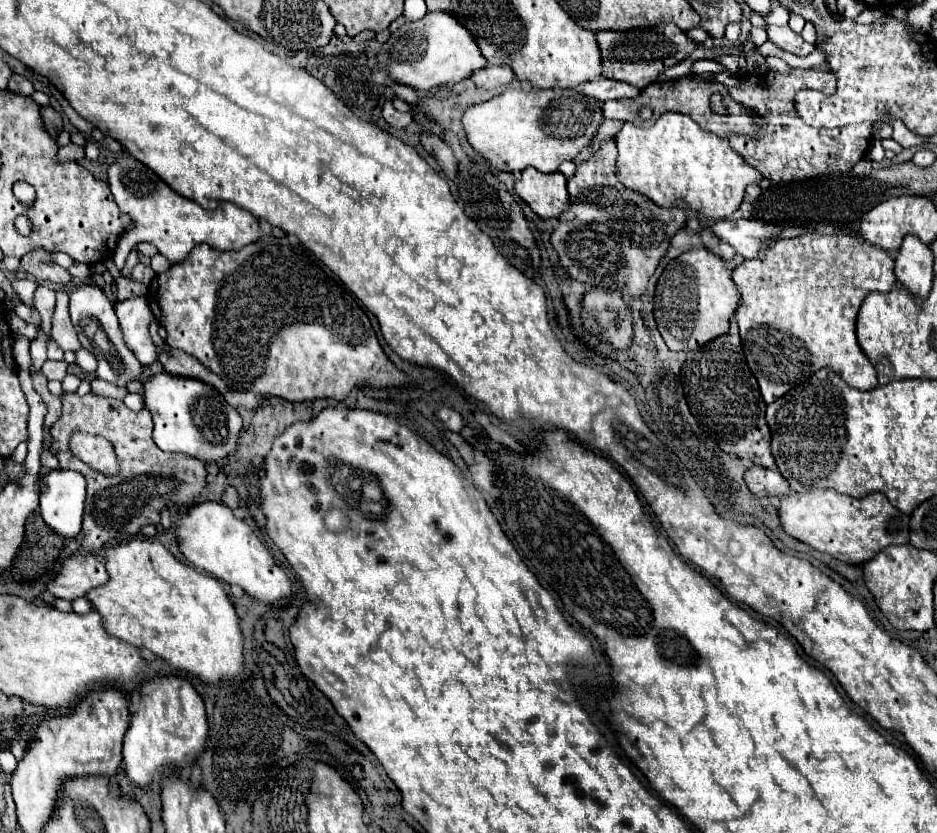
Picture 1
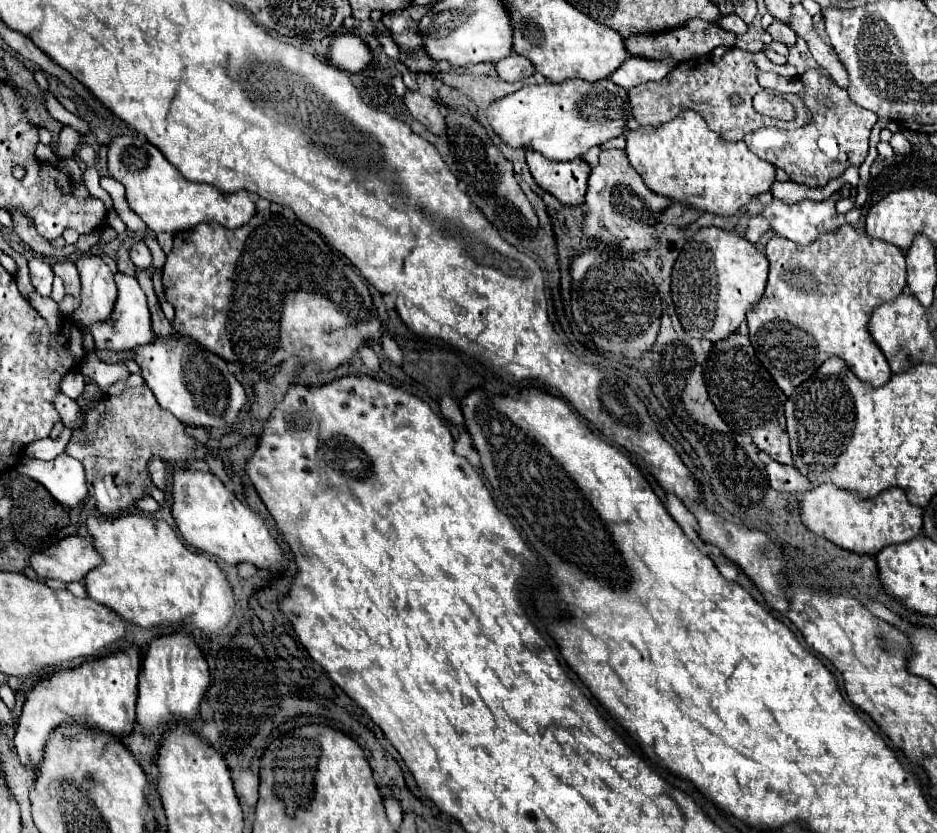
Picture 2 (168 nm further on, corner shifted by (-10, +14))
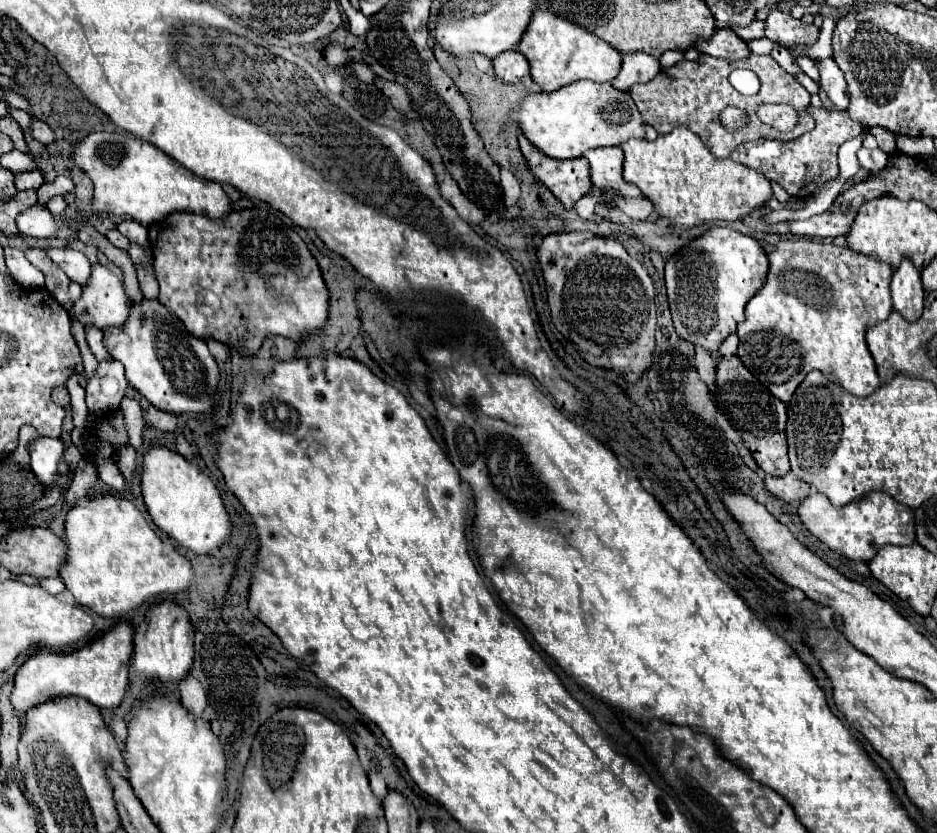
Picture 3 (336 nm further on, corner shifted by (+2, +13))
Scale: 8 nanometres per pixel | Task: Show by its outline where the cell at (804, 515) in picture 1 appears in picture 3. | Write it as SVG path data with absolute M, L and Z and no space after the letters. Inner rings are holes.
M811 492L803 502L799 502L797 514L805 528L817 536L825 546L837 550L849 560L863 560L869 562L877 550L885 544L909 546L915 542L915 528L913 528L913 510L895 502L889 494L871 492L843 508L835 508L829 498L821 492Z

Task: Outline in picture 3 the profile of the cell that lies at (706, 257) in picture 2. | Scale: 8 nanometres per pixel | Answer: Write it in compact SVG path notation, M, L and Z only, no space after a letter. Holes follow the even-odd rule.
M709 228L677 250L665 262L665 282L673 326L679 338L717 352L721 342L743 320L749 298L763 286L767 266L769 262L759 242L731 228Z

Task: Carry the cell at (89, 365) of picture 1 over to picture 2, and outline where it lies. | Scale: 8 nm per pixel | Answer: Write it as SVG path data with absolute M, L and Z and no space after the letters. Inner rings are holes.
M115 273L115 281L117 281L117 301L115 301L115 307L113 307L113 315L109 315L109 321L105 321L105 323L91 325L89 331L95 339L97 349L131 351L137 345L145 345L145 343L151 343L155 339L155 335L151 331L151 315L149 315L145 293L139 287L135 277Z

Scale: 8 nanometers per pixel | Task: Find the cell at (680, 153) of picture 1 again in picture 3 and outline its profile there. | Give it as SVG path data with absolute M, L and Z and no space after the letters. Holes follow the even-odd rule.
M677 126L653 142L631 138L621 144L621 150L625 154L623 178L635 184L653 202L655 212L669 218L675 228L691 228L709 220L739 220L773 194L771 182L761 172L731 158L715 158L687 126Z

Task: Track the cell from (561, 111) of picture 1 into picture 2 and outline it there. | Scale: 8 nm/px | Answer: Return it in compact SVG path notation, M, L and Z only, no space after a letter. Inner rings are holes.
M569 79L561 85L525 85L487 109L491 127L507 145L539 151L551 161L579 159L591 147L599 147L605 141L623 135L631 117L633 111L627 91L617 87L611 79L595 83Z

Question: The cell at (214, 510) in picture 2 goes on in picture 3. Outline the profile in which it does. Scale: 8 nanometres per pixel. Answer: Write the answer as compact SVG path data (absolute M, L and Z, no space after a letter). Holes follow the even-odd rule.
M151 448L143 462L141 490L155 526L195 554L211 554L231 540L233 524L223 506L219 490L209 476L205 476L181 454L167 448Z

